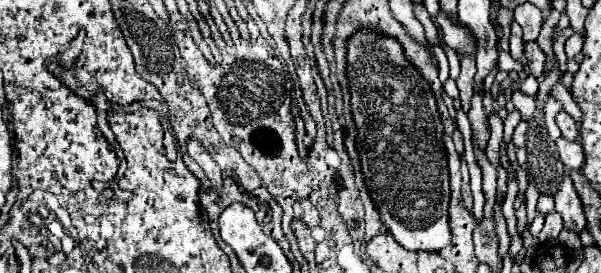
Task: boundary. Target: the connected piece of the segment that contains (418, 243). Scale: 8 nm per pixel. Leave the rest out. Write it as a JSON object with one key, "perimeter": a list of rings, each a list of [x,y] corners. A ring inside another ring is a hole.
{"perimeter":[[[360,28],[348,38],[346,68],[346,78],[350,82],[350,108],[358,130],[356,150],[360,156],[368,194],[380,212],[380,220],[394,236],[394,240],[406,250],[440,252],[450,244],[452,238],[448,226],[450,174],[444,146],[444,126],[430,84],[406,58],[402,44],[396,38],[372,28]]]}

